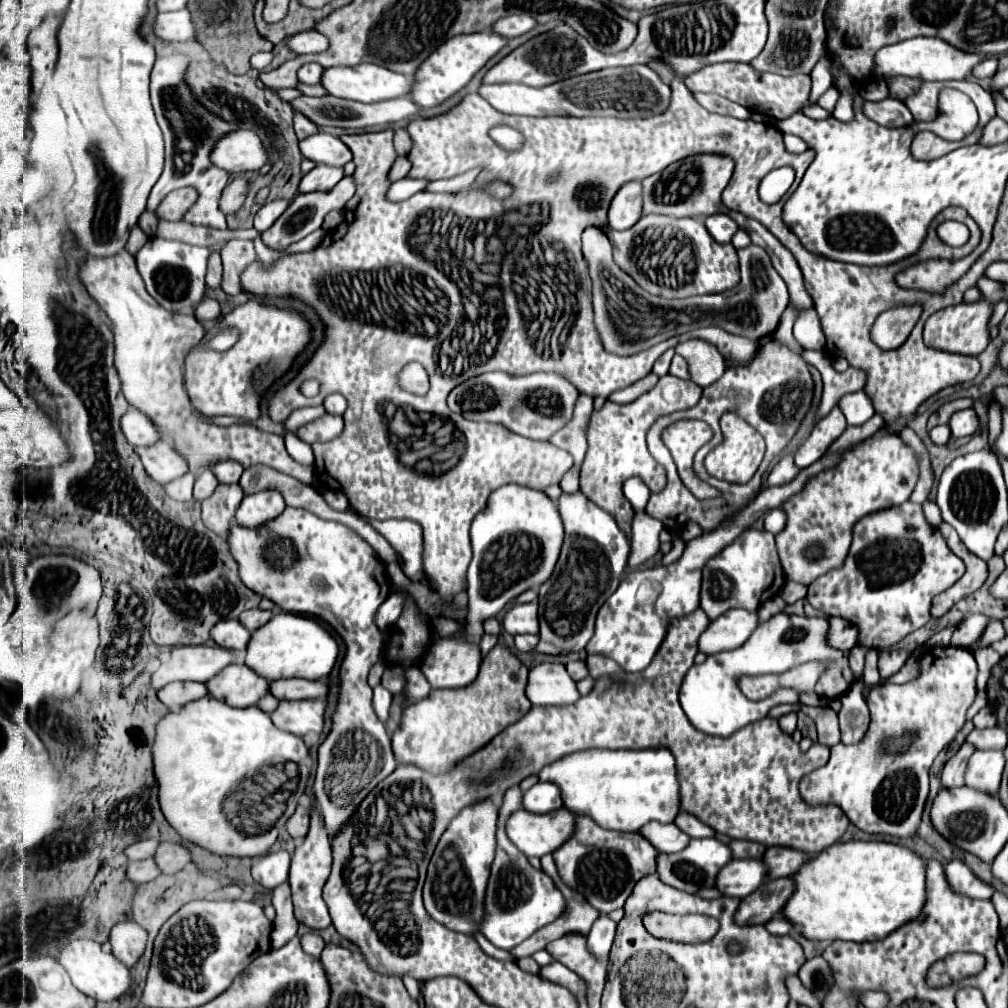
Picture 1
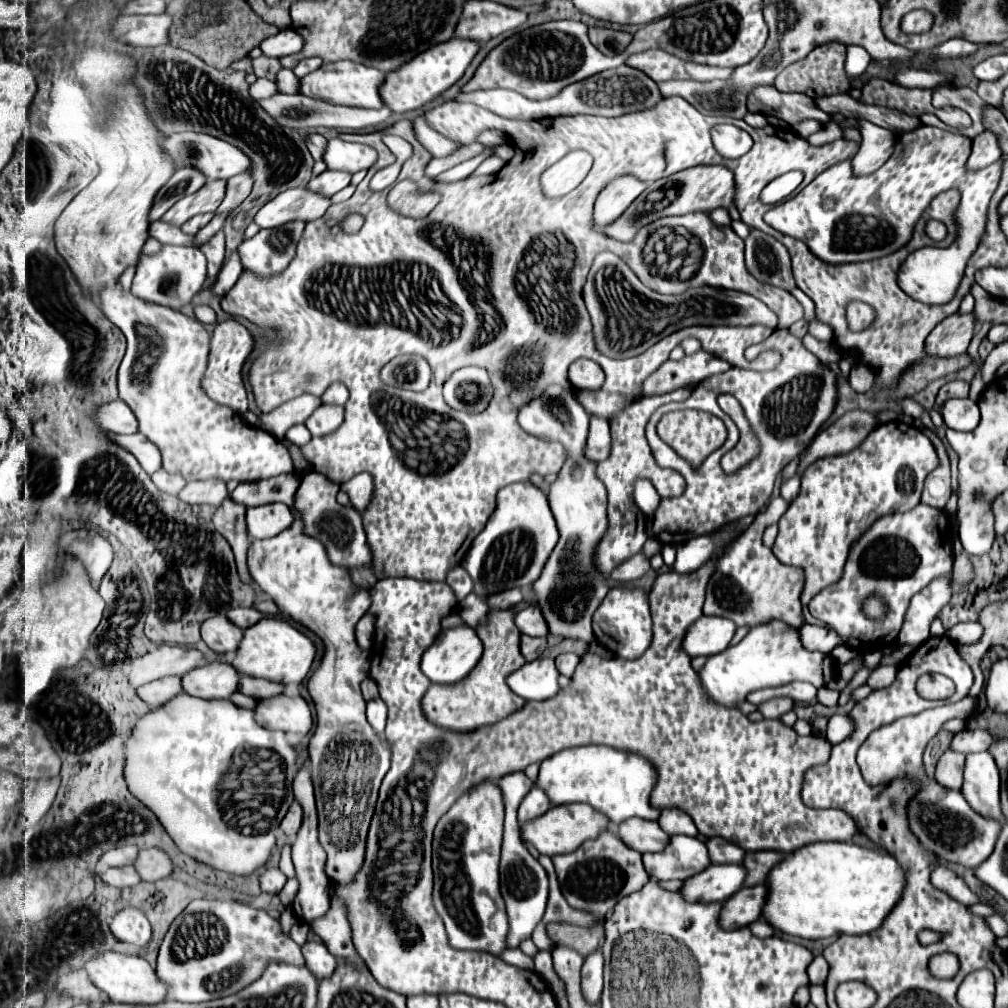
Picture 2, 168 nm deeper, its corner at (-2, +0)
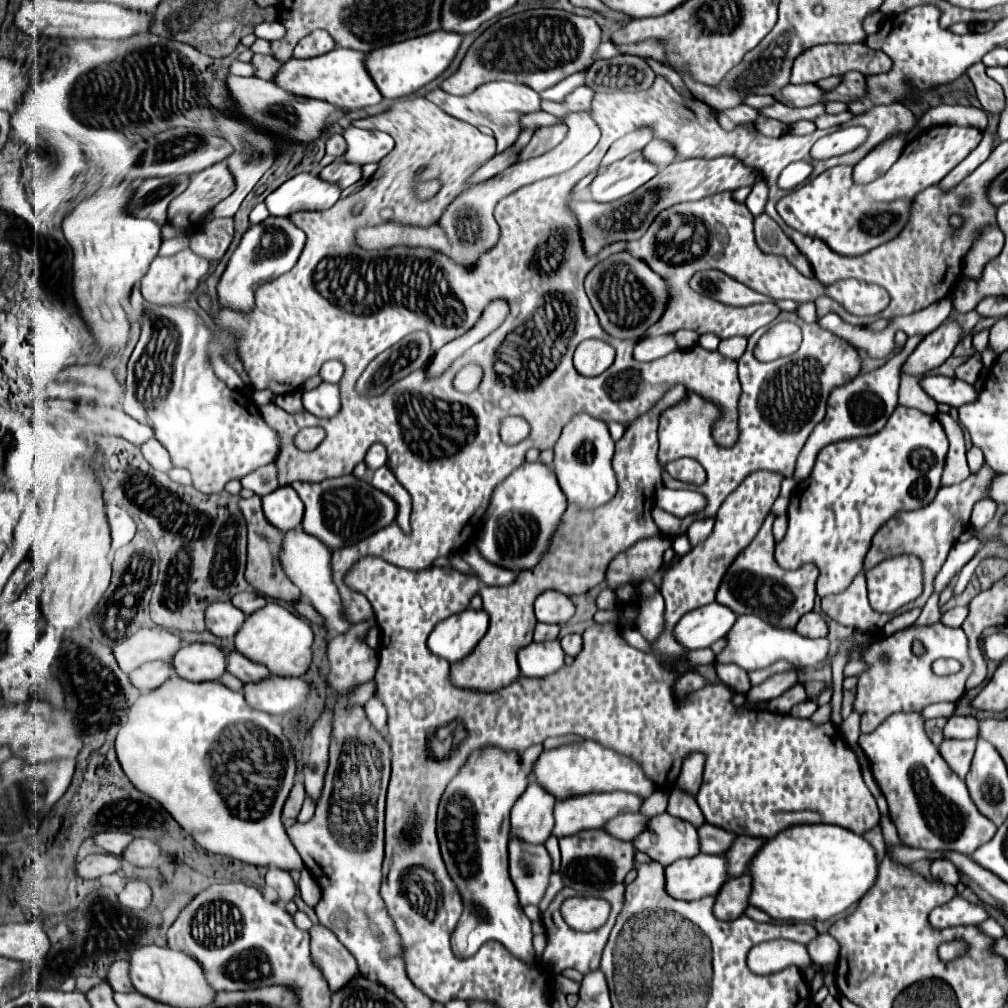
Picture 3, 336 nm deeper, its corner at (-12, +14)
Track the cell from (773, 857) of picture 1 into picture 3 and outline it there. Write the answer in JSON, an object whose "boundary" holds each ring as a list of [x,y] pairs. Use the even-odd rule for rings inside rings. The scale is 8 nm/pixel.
{"boundary":[[[740,835],[732,849],[728,849],[726,857],[728,857],[728,873],[732,873],[732,877],[740,877],[748,873],[748,867],[752,863],[752,859],[756,857],[756,853],[762,849],[766,841],[758,839],[758,837],[748,837],[748,835]]]}

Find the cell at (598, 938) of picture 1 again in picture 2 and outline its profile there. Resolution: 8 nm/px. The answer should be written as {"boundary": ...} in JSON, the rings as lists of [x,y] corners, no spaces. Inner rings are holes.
{"boundary":[[[594,951],[592,955],[588,955],[584,959],[584,965],[582,965],[582,995],[584,995],[586,1003],[590,1003],[590,1005],[596,1005],[600,1001],[602,967],[604,967],[604,959],[602,959],[600,951]]]}

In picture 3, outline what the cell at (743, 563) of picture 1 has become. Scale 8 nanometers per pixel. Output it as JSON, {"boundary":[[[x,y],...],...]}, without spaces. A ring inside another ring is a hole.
{"boundary":[[[768,513],[764,525],[760,527],[758,535],[752,539],[752,543],[732,561],[728,567],[720,589],[716,593],[716,601],[720,605],[726,605],[734,609],[736,615],[752,613],[756,617],[766,619],[772,625],[778,627],[794,627],[798,619],[812,611],[814,597],[816,597],[816,579],[820,575],[818,567],[814,563],[804,563],[796,571],[782,569],[774,559],[774,537],[772,537],[772,521],[774,513]]]}

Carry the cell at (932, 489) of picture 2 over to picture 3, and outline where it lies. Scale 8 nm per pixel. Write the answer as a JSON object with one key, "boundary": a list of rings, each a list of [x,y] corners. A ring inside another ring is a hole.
{"boundary":[[[938,413],[936,419],[942,423],[950,441],[950,451],[946,455],[946,465],[942,473],[942,485],[958,485],[970,475],[966,465],[966,447],[964,447],[962,429],[948,413]]]}

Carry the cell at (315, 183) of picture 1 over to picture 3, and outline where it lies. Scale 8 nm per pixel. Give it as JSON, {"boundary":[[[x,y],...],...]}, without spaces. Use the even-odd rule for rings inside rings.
{"boundary":[[[336,159],[336,161],[332,161],[330,165],[326,165],[320,171],[320,177],[324,181],[336,183],[342,189],[346,189],[346,187],[354,185],[362,177],[362,167],[360,165],[354,165],[354,163],[348,163],[344,159]]]}

